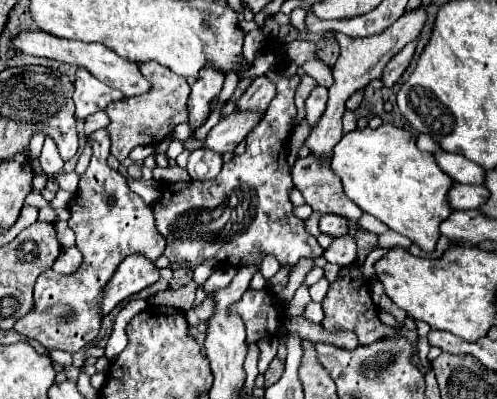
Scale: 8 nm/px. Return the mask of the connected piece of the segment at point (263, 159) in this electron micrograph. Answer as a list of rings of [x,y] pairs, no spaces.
[[[272,70],[266,76],[270,76],[270,80],[274,80],[274,84],[278,86],[278,94],[272,100],[270,108],[266,110],[262,124],[258,124],[258,128],[254,128],[254,132],[250,132],[250,136],[246,138],[246,152],[242,156],[234,156],[232,160],[228,160],[224,164],[220,176],[216,176],[210,184],[206,184],[208,190],[212,190],[212,186],[216,188],[216,200],[208,200],[208,206],[196,206],[192,182],[184,184],[180,194],[178,194],[178,188],[174,182],[174,184],[168,184],[168,188],[170,188],[168,206],[166,206],[166,184],[160,188],[158,200],[154,204],[150,204],[150,208],[154,212],[154,220],[156,220],[156,230],[166,238],[164,256],[170,262],[188,260],[190,262],[188,268],[194,270],[198,264],[202,264],[202,260],[216,258],[224,266],[240,268],[246,264],[260,264],[266,254],[274,254],[280,260],[280,264],[284,266],[284,264],[296,264],[300,258],[316,258],[316,256],[324,254],[324,250],[320,248],[316,238],[306,234],[304,220],[292,216],[294,206],[288,200],[288,192],[294,184],[292,184],[292,178],[288,172],[286,146],[288,146],[288,138],[290,138],[290,122],[296,116],[294,92],[300,82],[300,76],[284,78],[278,70]]]

